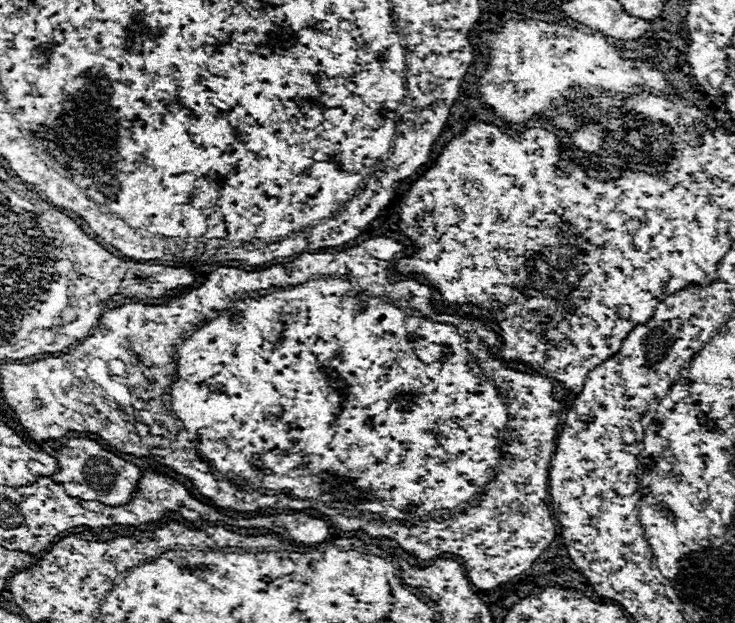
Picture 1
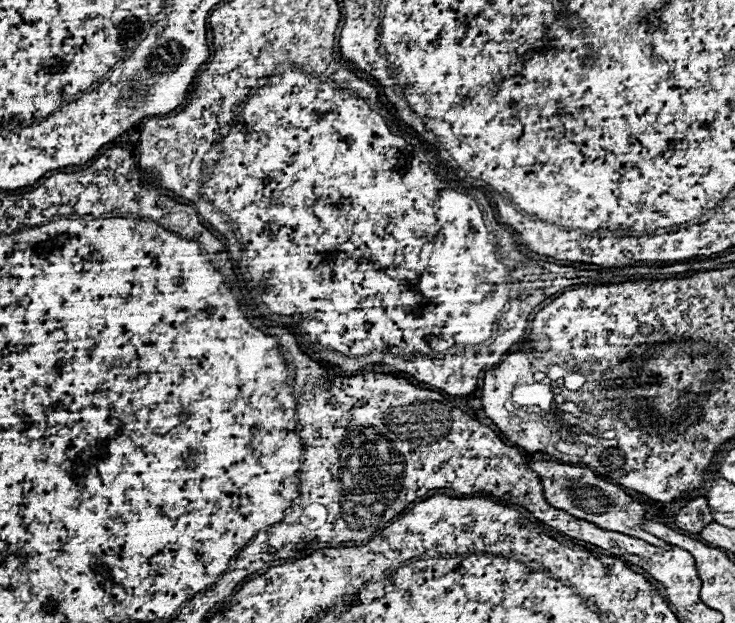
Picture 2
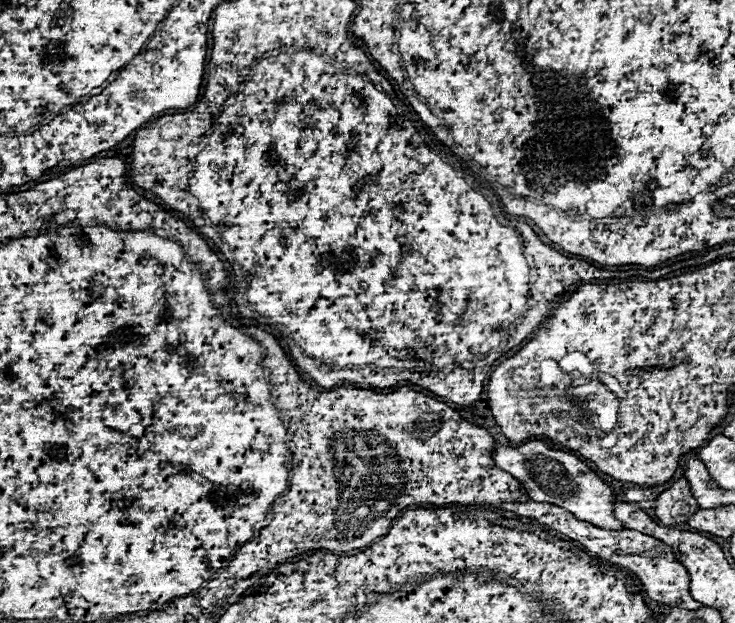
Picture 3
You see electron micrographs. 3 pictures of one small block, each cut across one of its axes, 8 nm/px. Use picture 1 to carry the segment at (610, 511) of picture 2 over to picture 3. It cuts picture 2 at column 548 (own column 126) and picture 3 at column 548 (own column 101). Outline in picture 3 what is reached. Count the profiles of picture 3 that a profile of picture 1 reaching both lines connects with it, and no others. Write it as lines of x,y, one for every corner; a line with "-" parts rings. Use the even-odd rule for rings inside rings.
542,440
524,442
516,448
498,444
492,452
492,460
498,468
512,474
518,482
528,482
528,494
536,502
552,502
568,512
572,512
576,518
584,522
592,522
600,528
624,528
612,512
612,504
616,502
616,496
608,484
604,484
596,472
592,472
584,462
580,462
576,456
568,454
568,450
550,446

